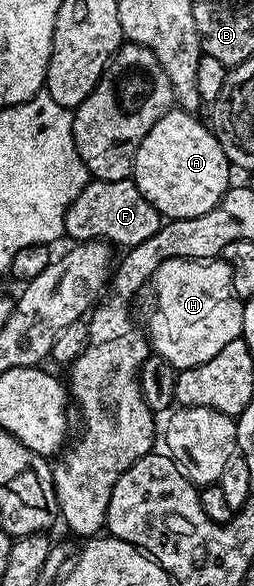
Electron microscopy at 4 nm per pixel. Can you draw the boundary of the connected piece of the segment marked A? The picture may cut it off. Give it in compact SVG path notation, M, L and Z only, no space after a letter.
M172 108L163 118L156 120L148 136L140 140L132 180L140 188L144 200L148 200L148 204L155 206L163 219L195 218L204 216L204 212L208 212L225 196L232 185L230 170L232 171L232 164L226 158L224 148L219 144L218 135L213 129L207 123L205 126L191 111Z

